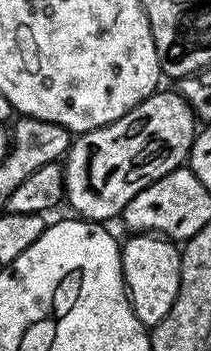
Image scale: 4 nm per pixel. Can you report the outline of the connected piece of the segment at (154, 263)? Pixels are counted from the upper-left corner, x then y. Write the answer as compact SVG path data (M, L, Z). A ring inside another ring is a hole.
M148 233L127 236L127 241L121 242L122 251L122 278L126 284L126 296L130 299L130 306L134 309L136 319L147 327L153 327L172 311L172 303L176 303L176 295L180 291L180 263L182 255L175 242L161 236Z

